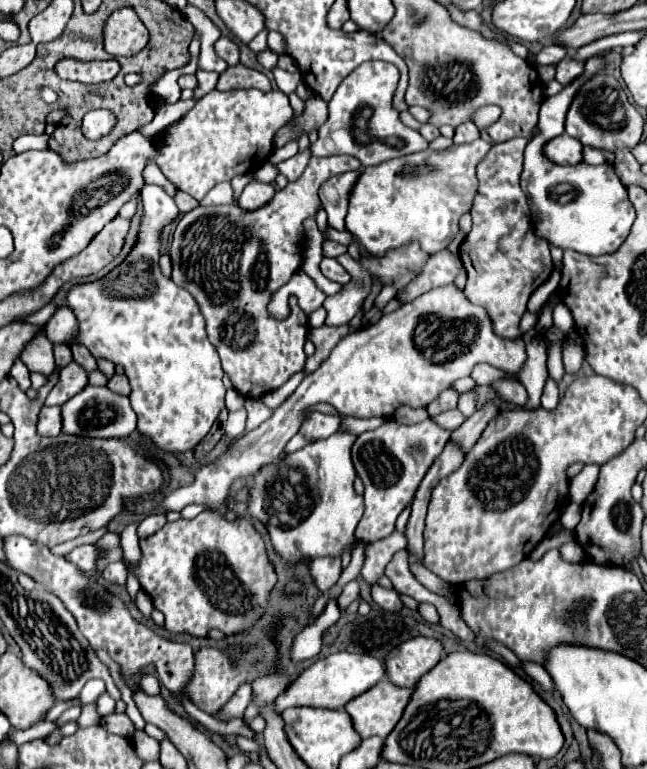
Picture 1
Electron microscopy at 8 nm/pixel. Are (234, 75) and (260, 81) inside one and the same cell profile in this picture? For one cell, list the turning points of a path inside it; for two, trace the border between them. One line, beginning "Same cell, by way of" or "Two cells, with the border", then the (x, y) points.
Same cell, by way of (247, 81)

